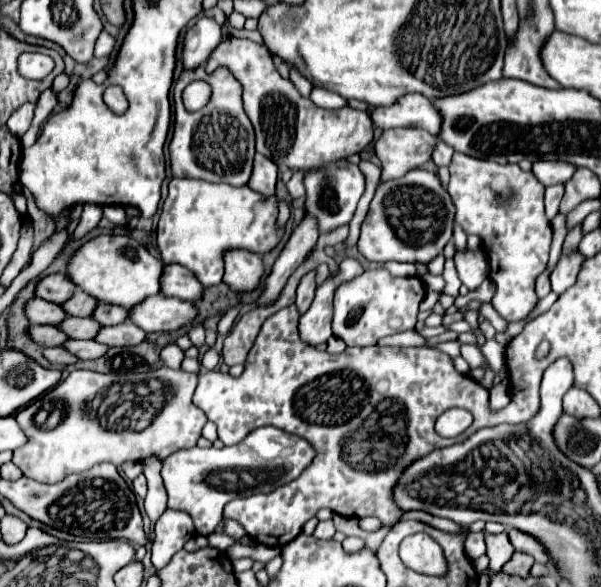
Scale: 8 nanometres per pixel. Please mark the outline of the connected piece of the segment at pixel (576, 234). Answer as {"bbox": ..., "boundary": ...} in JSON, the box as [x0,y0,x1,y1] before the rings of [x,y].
{"bbox":[563,226,583,254],"boundary":[[[577,226],[577,228],[573,228],[573,230],[567,234],[565,242],[563,242],[563,250],[571,254],[571,250],[575,250],[575,248],[579,246],[581,238],[583,238],[583,234],[581,234],[581,228],[579,228],[579,226]]]}

